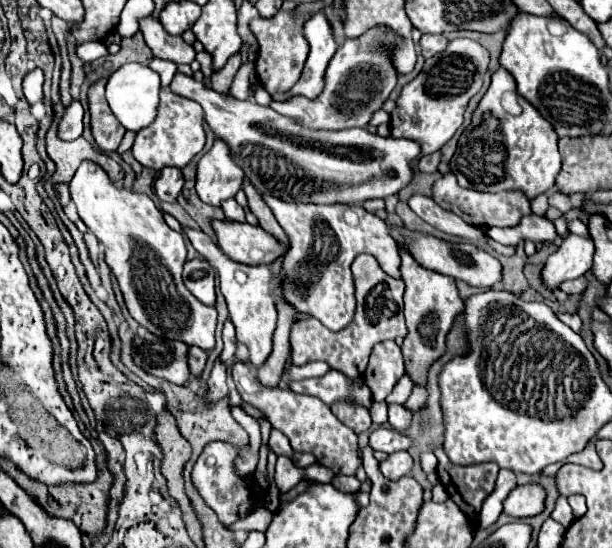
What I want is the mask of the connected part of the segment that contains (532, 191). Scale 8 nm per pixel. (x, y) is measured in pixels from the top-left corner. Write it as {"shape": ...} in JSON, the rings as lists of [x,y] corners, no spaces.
{"shape":[[[497,68],[491,76],[489,90],[485,92],[485,96],[481,98],[477,110],[473,112],[471,126],[459,138],[457,152],[451,160],[451,172],[457,176],[457,180],[463,188],[471,188],[471,190],[479,190],[479,192],[521,190],[521,192],[527,194],[529,200],[533,200],[535,196],[539,196],[539,194],[553,188],[555,176],[561,170],[561,156],[559,156],[559,150],[557,150],[559,136],[553,132],[551,122],[543,120],[543,116],[539,116],[539,110],[521,96],[519,96],[519,104],[523,108],[523,114],[521,116],[507,114],[501,108],[501,92],[507,92],[507,90],[515,90],[515,80],[505,68]]]}

